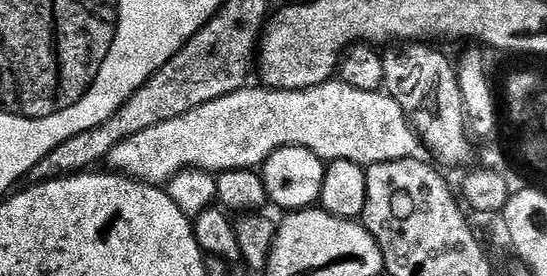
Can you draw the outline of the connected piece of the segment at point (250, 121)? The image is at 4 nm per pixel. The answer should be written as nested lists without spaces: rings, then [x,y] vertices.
[[[331,79],[307,89],[257,88],[247,87],[220,95],[220,99],[212,99],[212,103],[192,107],[192,111],[176,115],[176,119],[148,127],[148,131],[140,131],[140,135],[132,135],[116,143],[116,147],[112,147],[107,155],[105,164],[124,177],[166,187],[177,173],[185,169],[205,169],[215,175],[237,169],[257,170],[266,164],[273,153],[284,147],[304,147],[324,163],[351,161],[363,167],[403,161],[405,157],[414,157],[417,149],[420,149],[418,135],[405,111],[385,91],[360,91],[360,87],[352,87],[340,79]]]

